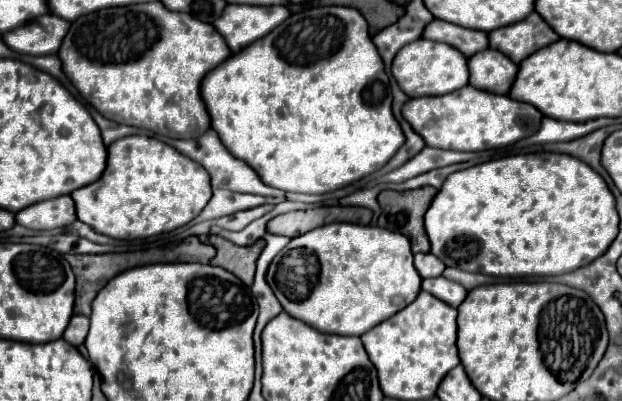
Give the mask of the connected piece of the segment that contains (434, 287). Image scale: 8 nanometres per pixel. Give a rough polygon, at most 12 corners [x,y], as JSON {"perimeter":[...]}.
{"perimeter":[[446,277],[424,279],[422,289],[458,307],[466,299],[460,283]]}

